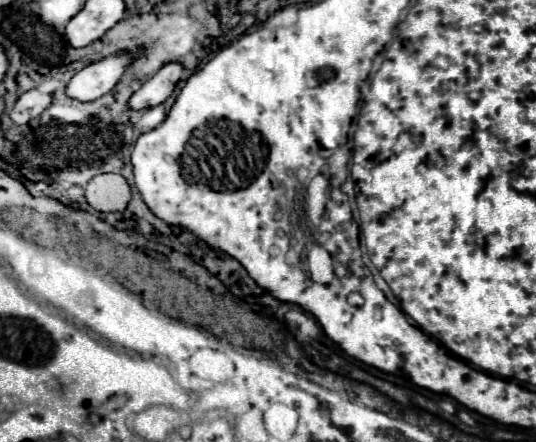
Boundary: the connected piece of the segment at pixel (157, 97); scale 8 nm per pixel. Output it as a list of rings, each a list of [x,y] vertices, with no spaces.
[[[172,62],[172,64],[162,66],[138,92],[132,94],[130,108],[142,110],[142,108],[162,104],[174,92],[174,88],[180,82],[184,72],[186,72],[186,68],[180,62]]]

